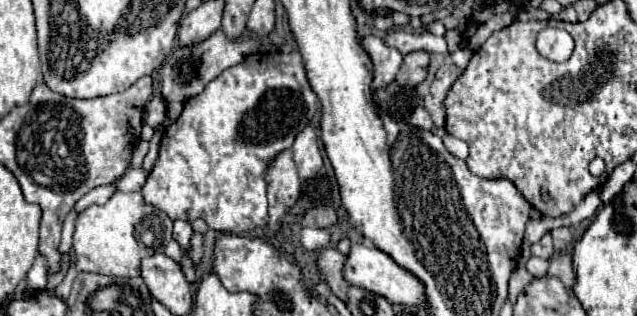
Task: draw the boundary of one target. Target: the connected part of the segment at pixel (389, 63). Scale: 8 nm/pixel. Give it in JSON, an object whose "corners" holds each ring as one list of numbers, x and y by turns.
{"corners":[[372,34,362,40,362,46,366,52,370,52,372,62,374,62,372,90,384,88,390,82,394,82,394,78,402,66,404,56,396,48,384,44,384,40,380,36,372,36]]}

